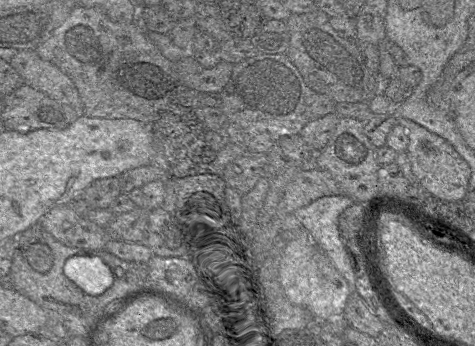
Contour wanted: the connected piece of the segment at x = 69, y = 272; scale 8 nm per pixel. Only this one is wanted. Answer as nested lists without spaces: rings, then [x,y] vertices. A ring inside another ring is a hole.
[[[73,256],[63,266],[65,276],[91,296],[104,293],[114,282],[110,268],[98,257]]]

